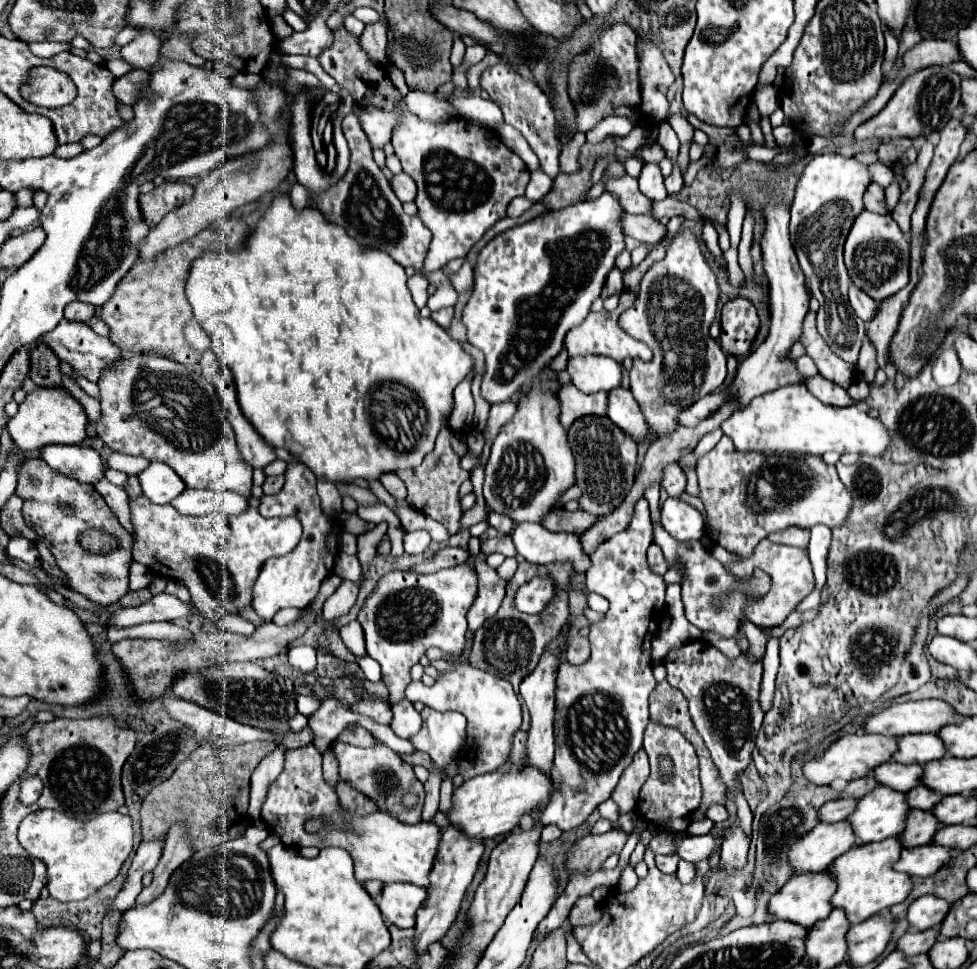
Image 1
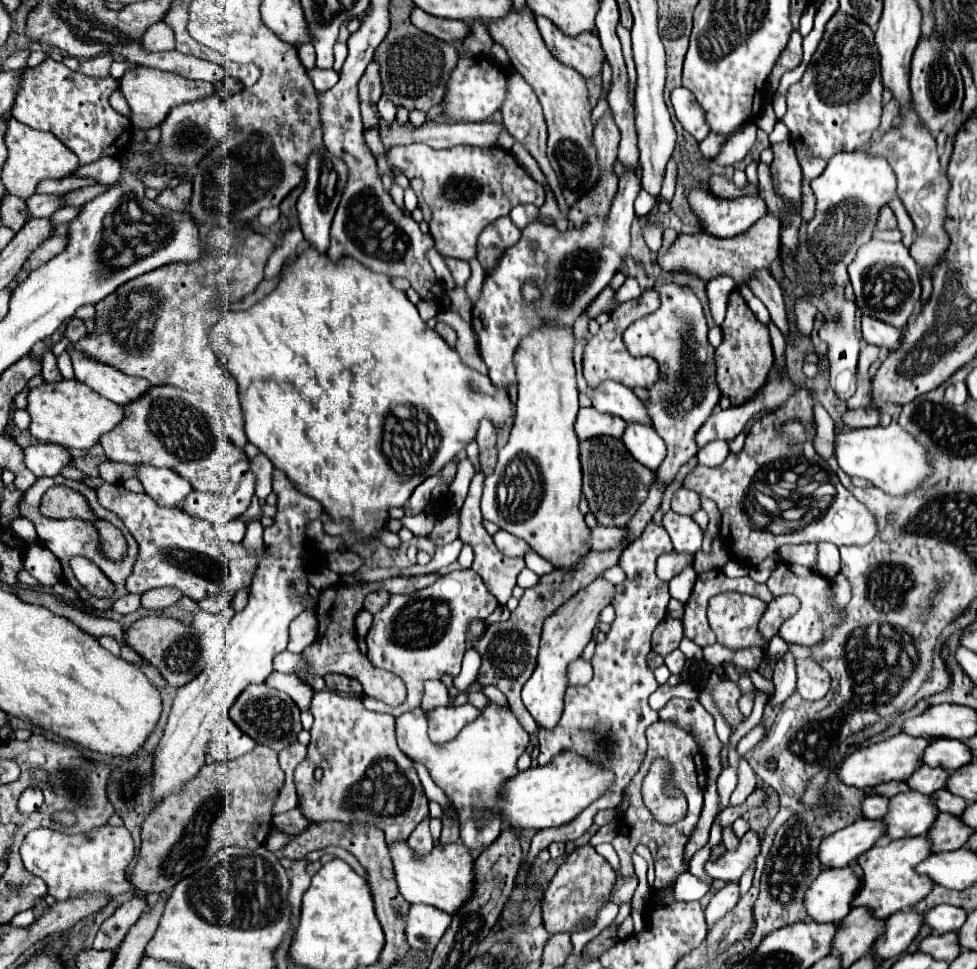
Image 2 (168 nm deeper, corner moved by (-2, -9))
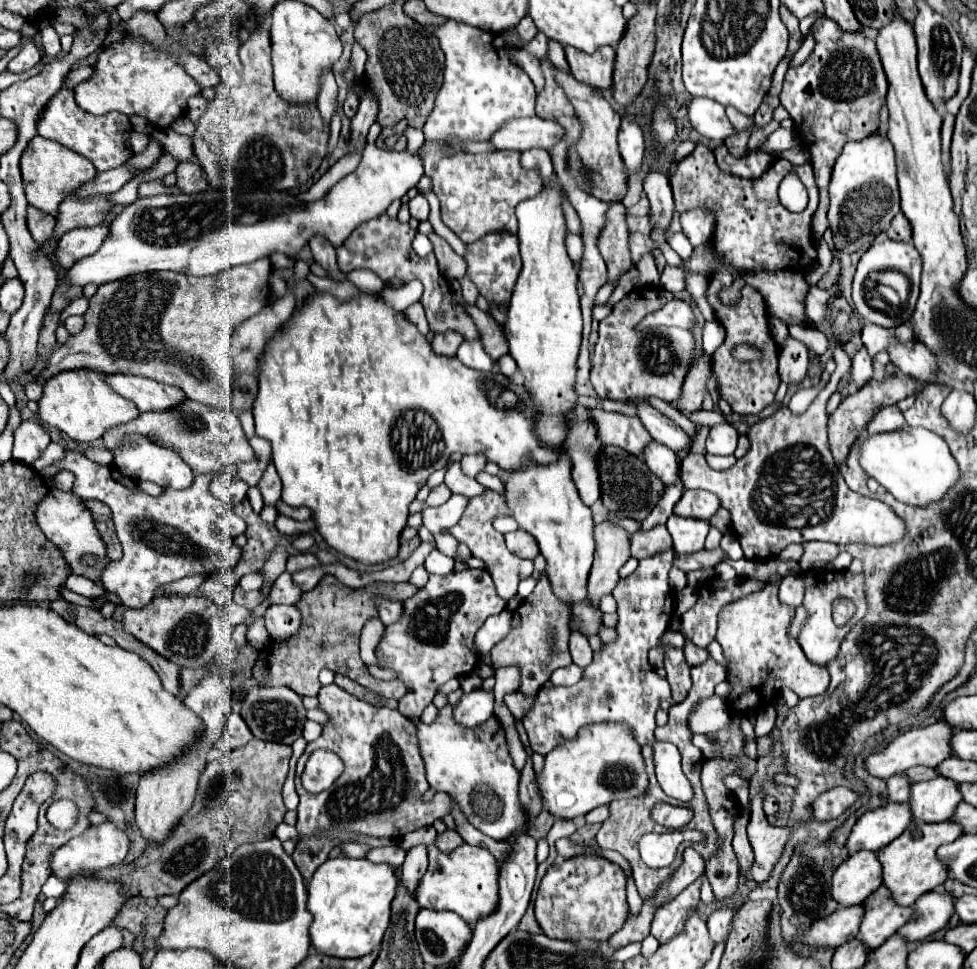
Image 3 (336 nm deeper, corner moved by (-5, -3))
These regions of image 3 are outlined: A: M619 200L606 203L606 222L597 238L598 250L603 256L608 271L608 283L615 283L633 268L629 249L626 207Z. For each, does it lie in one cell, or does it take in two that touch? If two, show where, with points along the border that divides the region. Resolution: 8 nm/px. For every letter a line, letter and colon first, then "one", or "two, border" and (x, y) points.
A: one

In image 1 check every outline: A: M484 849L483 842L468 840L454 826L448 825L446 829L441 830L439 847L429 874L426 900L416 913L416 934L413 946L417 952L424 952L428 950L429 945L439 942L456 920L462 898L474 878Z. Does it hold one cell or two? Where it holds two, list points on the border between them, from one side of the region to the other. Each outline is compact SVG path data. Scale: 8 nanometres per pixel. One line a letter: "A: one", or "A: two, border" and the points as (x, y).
A: one

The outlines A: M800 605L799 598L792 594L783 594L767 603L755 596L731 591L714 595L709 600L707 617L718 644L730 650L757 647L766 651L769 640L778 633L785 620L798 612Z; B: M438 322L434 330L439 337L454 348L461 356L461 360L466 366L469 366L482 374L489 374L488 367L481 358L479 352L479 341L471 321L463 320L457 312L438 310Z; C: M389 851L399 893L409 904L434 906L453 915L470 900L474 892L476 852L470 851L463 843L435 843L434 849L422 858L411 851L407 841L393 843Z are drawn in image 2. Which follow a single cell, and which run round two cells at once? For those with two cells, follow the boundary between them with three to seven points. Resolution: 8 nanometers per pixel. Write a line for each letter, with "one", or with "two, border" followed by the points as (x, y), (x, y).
A: two, border (769, 603), (758, 622), (758, 631), (767, 642)
B: two, border (444, 322), (456, 334), (454, 347)
C: one

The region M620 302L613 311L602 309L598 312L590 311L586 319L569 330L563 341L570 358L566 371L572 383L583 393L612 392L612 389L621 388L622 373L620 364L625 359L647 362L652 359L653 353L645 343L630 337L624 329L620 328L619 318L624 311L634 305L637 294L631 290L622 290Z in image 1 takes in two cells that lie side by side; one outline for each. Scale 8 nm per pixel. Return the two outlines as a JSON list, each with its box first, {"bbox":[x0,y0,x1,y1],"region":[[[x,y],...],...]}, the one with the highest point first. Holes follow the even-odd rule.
[{"bbox":[563,290,653,364],"region":[[[622,290],[620,295],[620,302],[613,311],[607,311],[602,309],[598,312],[590,311],[586,319],[569,330],[563,341],[563,347],[566,348],[570,357],[574,356],[605,356],[610,357],[614,361],[622,364],[625,359],[631,358],[636,361],[647,362],[652,359],[653,353],[645,343],[636,341],[633,337],[630,337],[624,329],[620,328],[619,318],[624,311],[627,311],[634,305],[634,300],[637,298],[637,294],[632,293],[631,290]]]},{"bbox":[568,356,622,393],"region":[[[574,356],[568,359],[568,371],[572,383],[583,393],[612,392],[612,389],[621,388],[622,373],[618,361],[605,356]]]}]

